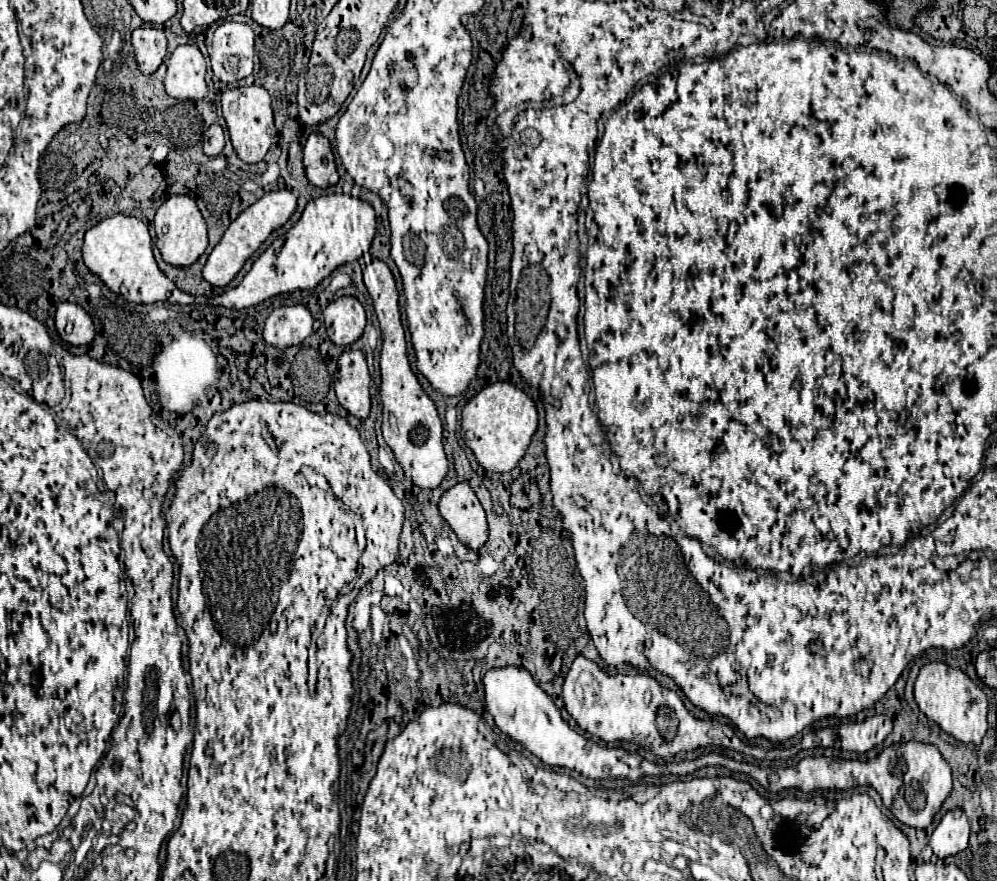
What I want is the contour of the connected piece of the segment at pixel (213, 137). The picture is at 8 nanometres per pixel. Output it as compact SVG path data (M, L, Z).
M212 124L204 132L204 154L206 156L218 156L224 148L224 130L220 124Z

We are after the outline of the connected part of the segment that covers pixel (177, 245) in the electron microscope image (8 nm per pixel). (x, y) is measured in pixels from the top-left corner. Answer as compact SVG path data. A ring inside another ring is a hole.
M170 196L156 212L154 218L154 228L158 234L156 246L162 254L162 258L172 264L172 266L190 266L198 260L198 256L204 254L206 246L208 246L208 232L206 232L206 222L196 206L196 202L190 196ZM164 226L168 226L168 230L164 232Z

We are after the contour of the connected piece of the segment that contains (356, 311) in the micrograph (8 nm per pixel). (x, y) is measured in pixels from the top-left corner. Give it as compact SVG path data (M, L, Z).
M342 296L328 304L324 310L324 324L334 344L354 344L366 326L366 314L362 304L352 296Z

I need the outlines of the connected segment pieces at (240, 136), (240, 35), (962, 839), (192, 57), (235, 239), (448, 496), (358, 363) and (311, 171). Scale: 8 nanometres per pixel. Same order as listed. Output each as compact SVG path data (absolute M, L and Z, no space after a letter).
M238 86L232 90L226 90L222 94L222 114L230 132L232 146L240 160L246 164L256 164L260 162L268 148L272 146L272 140L276 136L274 128L274 116L272 116L272 106L270 106L270 94L262 86Z
M226 20L214 32L210 64L222 82L236 82L252 74L254 32L248 24Z
M956 808L942 816L942 820L938 822L930 836L930 846L938 858L954 856L966 850L968 836L970 836L968 818L960 808Z
M178 46L168 60L164 86L176 100L202 100L208 92L204 76L206 62L198 46Z
M290 190L268 192L258 202L248 206L236 220L230 222L222 240L210 252L208 262L202 270L204 280L210 282L212 286L226 286L240 272L244 262L258 250L258 246L272 234L272 230L276 230L288 222L288 218L294 214L294 210L296 210L296 196Z
M458 482L456 486L448 488L442 494L438 508L460 542L464 542L472 550L484 546L484 542L488 540L486 512L470 484Z
M346 350L338 358L338 380L334 382L334 390L338 402L356 418L366 418L370 412L370 374L366 366L366 358L360 350Z
M320 132L310 134L304 144L304 168L308 180L314 186L326 188L338 182L338 172L330 142Z

